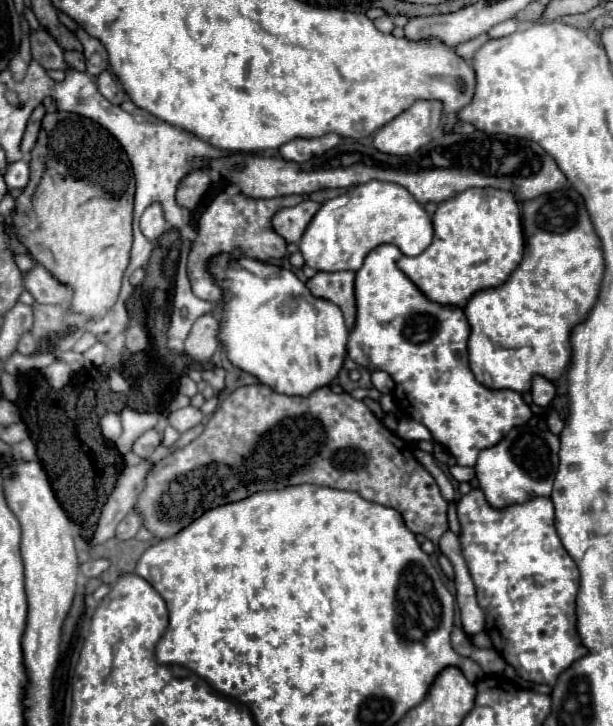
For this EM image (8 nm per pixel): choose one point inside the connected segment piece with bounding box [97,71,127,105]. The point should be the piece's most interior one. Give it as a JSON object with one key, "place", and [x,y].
{"place":[109,88]}

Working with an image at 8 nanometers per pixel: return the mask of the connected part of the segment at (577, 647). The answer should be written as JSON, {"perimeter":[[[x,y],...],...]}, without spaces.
{"perimeter":[[[471,489],[457,503],[461,523],[461,551],[477,589],[479,607],[485,613],[485,631],[497,653],[515,667],[515,671],[533,683],[555,685],[557,675],[573,661],[585,655],[585,647],[575,629],[575,597],[579,591],[579,569],[565,551],[555,529],[555,507],[547,497],[535,497],[503,511],[493,509],[481,489]]]}

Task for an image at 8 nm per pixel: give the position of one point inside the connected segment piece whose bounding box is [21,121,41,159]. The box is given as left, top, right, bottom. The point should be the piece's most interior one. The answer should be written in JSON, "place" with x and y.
{"place":[30,135]}

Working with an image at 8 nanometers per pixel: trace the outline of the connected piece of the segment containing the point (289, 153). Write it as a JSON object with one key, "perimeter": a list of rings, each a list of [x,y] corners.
{"perimeter":[[[327,133],[317,139],[293,139],[279,147],[279,153],[287,161],[305,163],[307,159],[313,159],[315,155],[323,155],[323,151],[329,151],[331,147],[339,145],[341,137],[337,133]]]}

